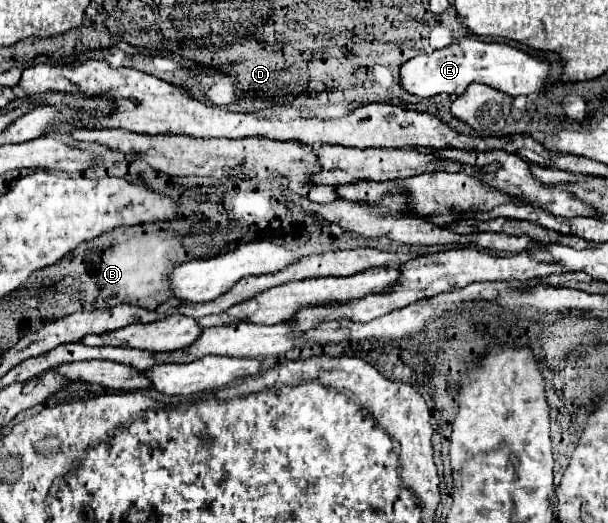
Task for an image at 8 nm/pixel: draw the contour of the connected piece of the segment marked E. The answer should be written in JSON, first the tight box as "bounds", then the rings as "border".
{"bounds":[401,38,551,98],"border":[[[459,38],[453,44],[435,50],[433,54],[421,54],[411,58],[401,68],[401,86],[415,96],[429,98],[435,94],[463,94],[469,84],[479,82],[497,88],[509,96],[529,96],[545,92],[551,62],[531,56],[505,42],[483,42],[477,38]]]}

